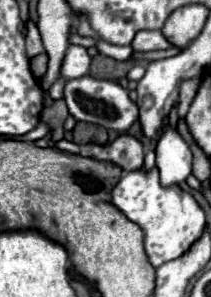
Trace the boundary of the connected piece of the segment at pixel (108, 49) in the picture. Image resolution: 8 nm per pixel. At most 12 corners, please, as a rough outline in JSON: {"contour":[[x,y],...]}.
{"contour":[[96,38],[100,54],[114,60],[128,60],[130,46],[116,46]]}

